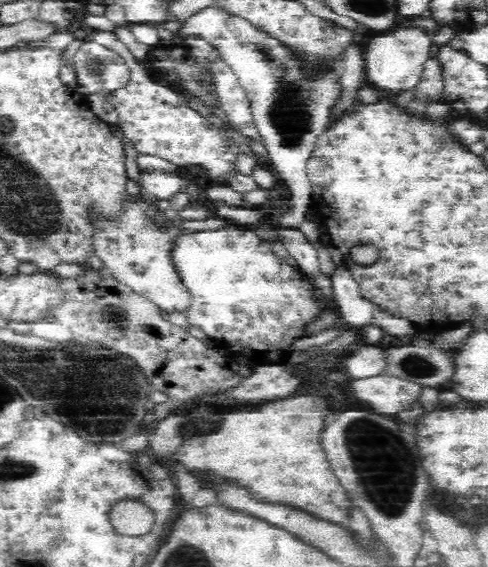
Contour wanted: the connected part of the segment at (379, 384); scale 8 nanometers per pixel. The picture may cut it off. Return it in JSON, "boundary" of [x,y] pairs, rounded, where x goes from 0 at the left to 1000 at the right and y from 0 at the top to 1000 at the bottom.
{"boundary":[[[799,661],[717,670],[721,698],[746,705],[775,730],[820,730],[844,723],[844,716],[865,702],[869,679]]]}

